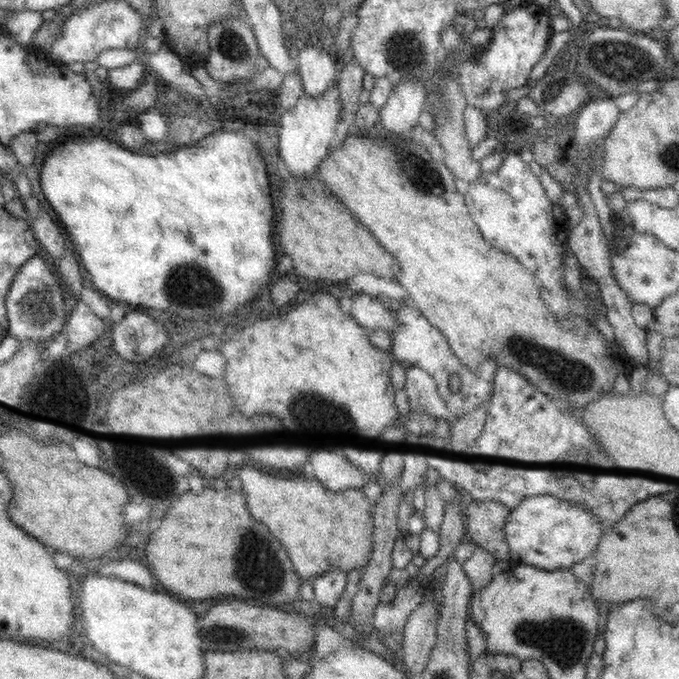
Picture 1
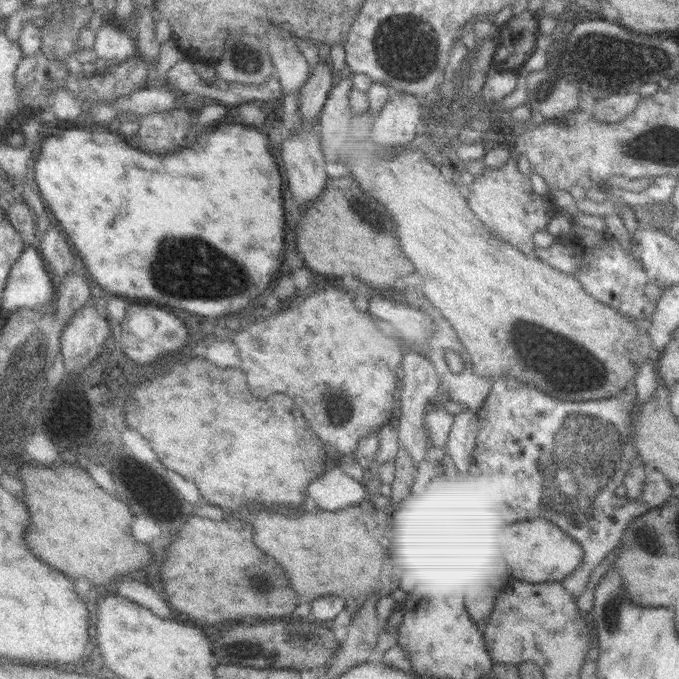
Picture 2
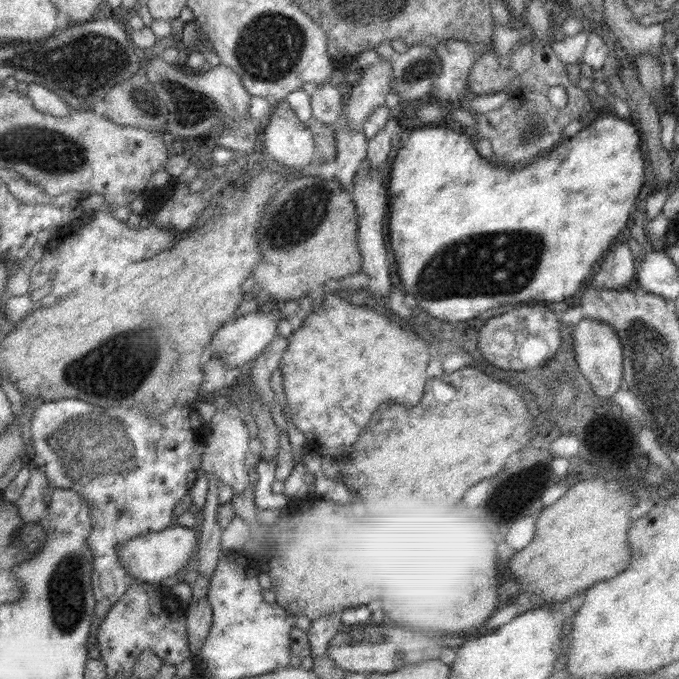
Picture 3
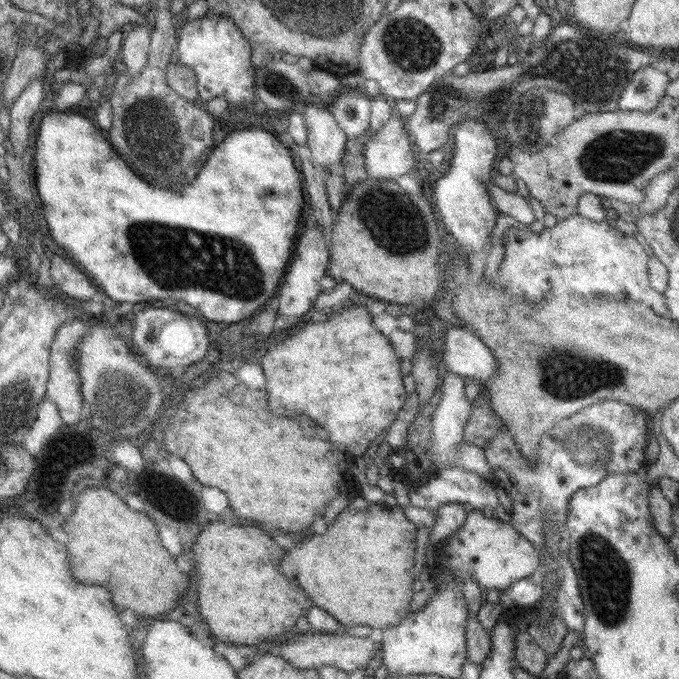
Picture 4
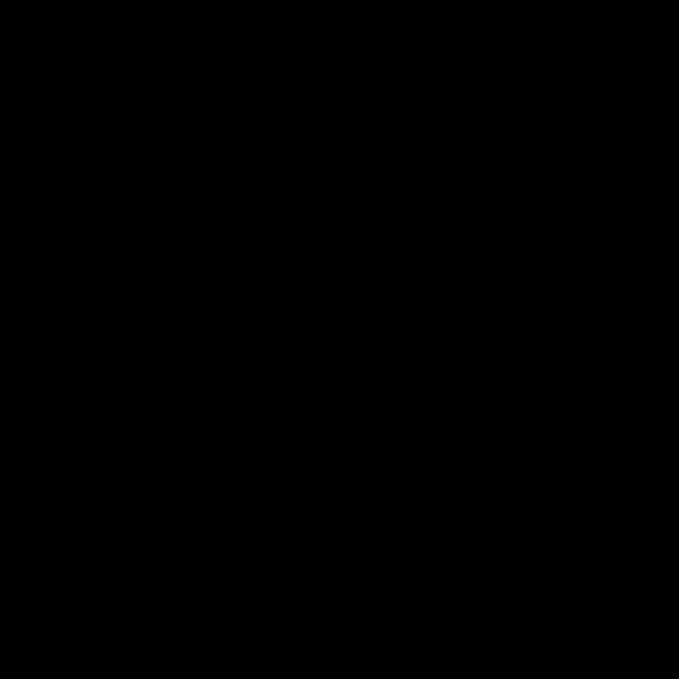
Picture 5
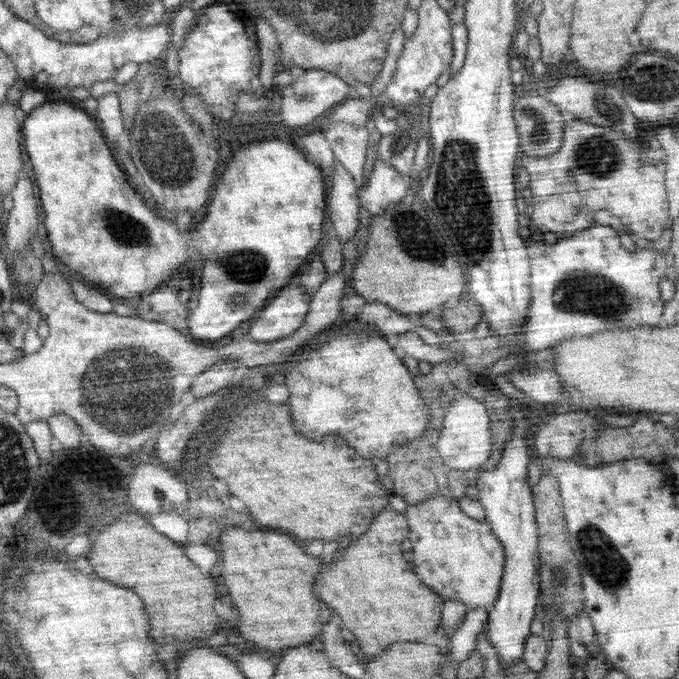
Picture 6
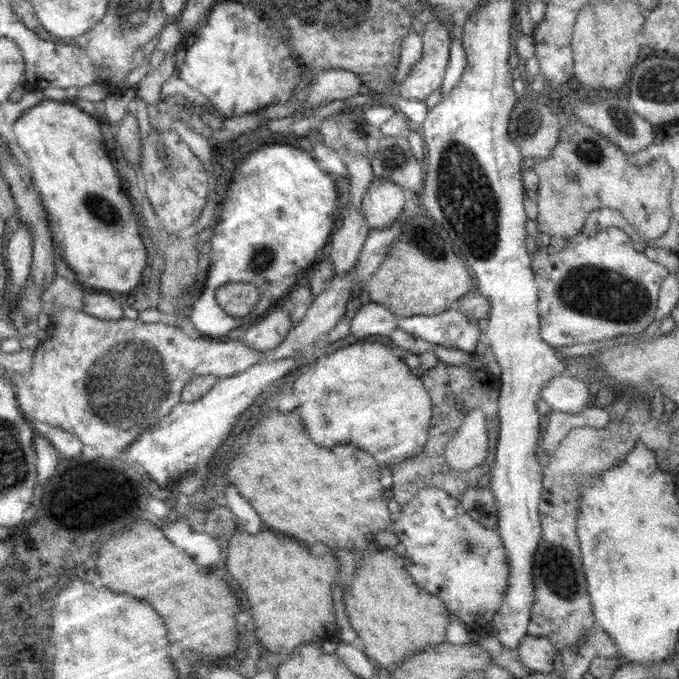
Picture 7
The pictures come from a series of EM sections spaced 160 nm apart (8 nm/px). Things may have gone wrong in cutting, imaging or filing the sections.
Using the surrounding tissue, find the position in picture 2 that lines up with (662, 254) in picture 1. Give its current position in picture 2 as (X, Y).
(663, 242)

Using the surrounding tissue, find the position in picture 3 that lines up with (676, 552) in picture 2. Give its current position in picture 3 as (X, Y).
(2, 552)

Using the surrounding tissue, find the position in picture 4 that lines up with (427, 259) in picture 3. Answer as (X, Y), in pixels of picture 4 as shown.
(251, 259)

